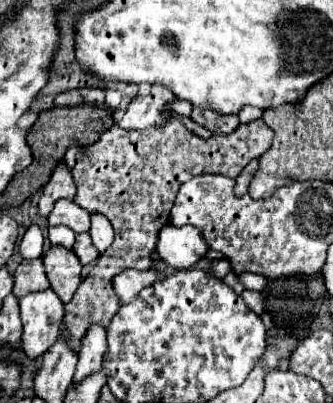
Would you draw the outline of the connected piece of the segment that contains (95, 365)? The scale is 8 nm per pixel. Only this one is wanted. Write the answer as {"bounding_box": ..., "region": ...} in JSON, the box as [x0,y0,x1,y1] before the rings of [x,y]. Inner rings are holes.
{"bounding_box":[74,326,106,382],"region":[[[92,326],[82,340],[74,380],[82,382],[82,378],[102,370],[104,352],[106,352],[106,330],[100,328],[100,326]]]}

